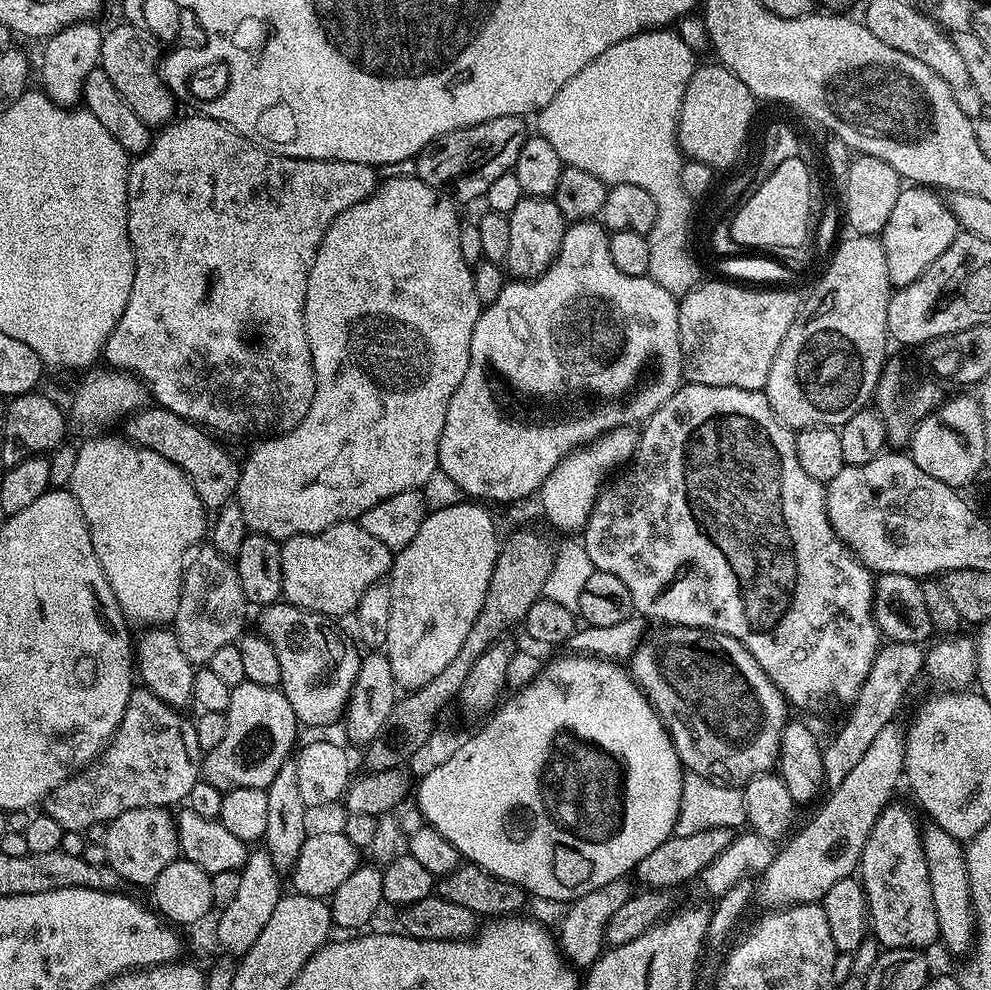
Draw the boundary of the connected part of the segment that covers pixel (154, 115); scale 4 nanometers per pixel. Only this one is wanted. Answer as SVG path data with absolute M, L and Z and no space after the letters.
M123 23L104 32L99 67L110 74L110 82L114 82L118 94L122 94L126 102L130 102L130 110L134 110L134 114L138 114L142 122L150 126L167 125L177 115L178 101L164 83L158 60L156 64L156 52L148 45L147 38L136 29L139 27L135 23Z

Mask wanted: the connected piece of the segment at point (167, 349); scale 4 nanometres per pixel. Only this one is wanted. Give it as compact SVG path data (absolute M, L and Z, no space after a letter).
M192 115L196 116L188 116L185 120L177 119L161 127L153 135L152 145L129 163L128 237L134 254L134 286L130 286L130 302L126 302L126 310L122 310L118 326L114 326L106 342L102 360L109 369L127 372L138 379L159 407L221 437L259 437L261 434L289 432L298 426L298 422L302 422L302 418L306 418L306 410L310 410L310 402L314 402L316 389L316 375L304 321L306 286L316 251L334 218L338 218L338 214L350 210L350 206L362 202L376 191L377 169L362 162L299 160L293 156L280 156L277 152L270 152L267 148L255 144L253 140L246 139L235 127L227 128L222 121L211 120L208 117L211 115Z

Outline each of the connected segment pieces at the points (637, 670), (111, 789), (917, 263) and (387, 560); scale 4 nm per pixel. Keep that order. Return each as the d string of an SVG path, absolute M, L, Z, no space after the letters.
M660 626L657 628L660 628L657 632L652 630L644 636L630 657L630 671L633 680L644 691L644 695L652 701L652 707L663 720L681 765L689 772L733 786L743 786L756 776L771 773L777 767L780 758L780 733L783 732L784 725L789 723L790 715L788 716L788 712L790 713L790 708L784 695L776 689L774 682L762 670L762 666L758 666L754 654L750 654L750 650L746 650L746 646L742 646L742 642L738 642L732 636L727 636L721 632L712 632L709 628L682 628L679 626Z
M140 686L135 689L126 706L126 714L120 729L108 743L108 747L83 769L82 774L72 776L62 782L43 801L42 808L47 816L54 818L65 832L87 833L95 824L107 825L109 820L118 818L126 810L139 808L168 808L179 802L187 801L190 790L202 778L202 749L198 746L196 725L178 708L171 708L162 698L158 698L149 688Z
M904 186L894 202L890 222L886 222L882 233L882 243L886 250L886 266L896 288L905 288L918 279L954 242L958 234L958 223L943 199L939 200L935 191L924 186Z
M356 522L335 524L309 536L291 536L282 544L283 599L298 608L305 608L307 612L319 612L325 618L355 613L358 602L362 602L362 594L391 573L393 559L393 549L366 534L366 530L362 530Z

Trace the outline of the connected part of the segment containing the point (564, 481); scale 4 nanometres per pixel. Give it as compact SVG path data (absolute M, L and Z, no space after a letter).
M617 430L609 432L607 436L600 436L587 446L581 446L576 451L568 453L562 462L558 462L558 466L554 466L554 470L548 475L538 493L538 499L540 499L541 506L544 507L545 514L548 515L549 522L564 532L579 533L583 530L592 516L596 497L605 487L604 475L611 468L619 469L621 466L627 465L636 455L637 443L638 436L635 431Z

